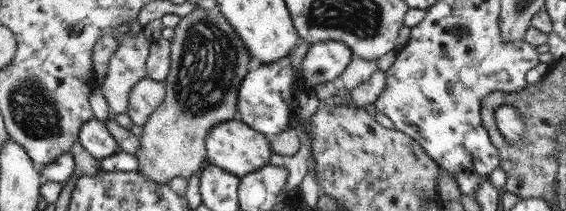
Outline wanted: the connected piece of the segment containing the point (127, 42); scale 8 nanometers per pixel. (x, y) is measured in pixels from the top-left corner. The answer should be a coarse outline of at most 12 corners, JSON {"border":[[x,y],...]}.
{"border":[[142,31],[116,37],[98,84],[109,111],[127,112],[132,87],[146,77],[151,42]]}

